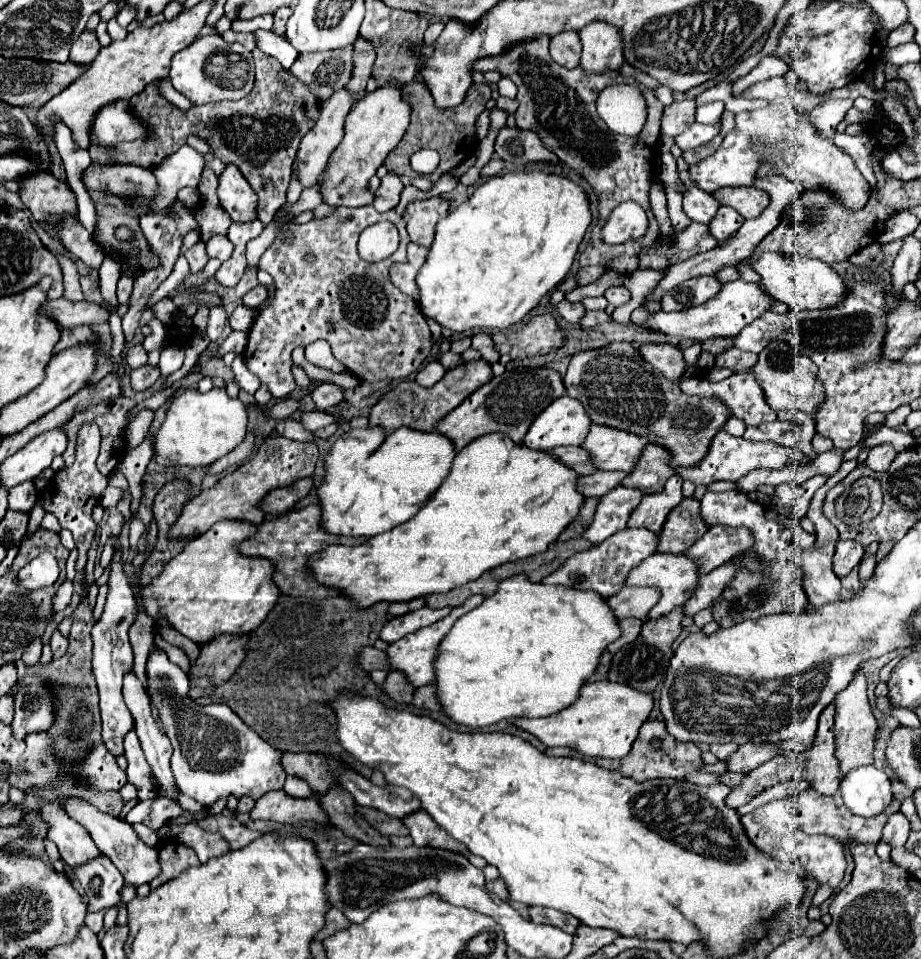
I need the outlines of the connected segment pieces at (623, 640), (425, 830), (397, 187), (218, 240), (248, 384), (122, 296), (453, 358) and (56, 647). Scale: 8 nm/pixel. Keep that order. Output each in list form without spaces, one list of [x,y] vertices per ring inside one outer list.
[[[619,619],[619,625],[623,629],[623,635],[615,643],[611,643],[607,647],[607,651],[611,651],[611,653],[617,653],[621,647],[625,647],[633,639],[637,639],[637,635],[639,635],[639,631],[643,627],[643,621],[641,619]]]
[[[417,811],[417,815],[409,815],[409,819],[403,819],[403,823],[409,829],[409,835],[413,837],[413,841],[415,841],[417,847],[431,845],[431,847],[439,847],[439,849],[449,849],[449,851],[463,853],[465,857],[469,853],[445,829],[441,829],[429,815],[425,815],[425,811]]]
[[[387,173],[387,175],[381,179],[379,189],[375,191],[373,207],[375,207],[377,211],[381,211],[381,213],[391,211],[391,209],[399,203],[401,191],[403,191],[401,177],[399,177],[399,175],[393,175],[393,173]]]
[[[215,235],[207,241],[207,255],[219,261],[227,261],[233,253],[233,243],[225,235]]]
[[[238,355],[231,365],[231,369],[234,373],[234,379],[238,383],[239,387],[251,395],[259,389],[261,382],[253,375],[246,367],[243,357]]]
[[[122,274],[117,283],[117,300],[120,304],[129,300],[133,289],[133,277]]]
[[[451,351],[443,353],[441,356],[439,355],[438,359],[446,370],[453,369],[455,364],[461,365],[464,363],[460,355]]]
[[[55,631],[53,633],[53,637],[51,637],[51,651],[53,651],[53,659],[59,659],[59,657],[63,657],[65,655],[65,651],[67,651],[67,639],[59,633],[59,631]]]

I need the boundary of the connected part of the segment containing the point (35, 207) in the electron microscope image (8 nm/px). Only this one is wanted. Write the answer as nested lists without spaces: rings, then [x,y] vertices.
[[[41,171],[41,175],[29,175],[29,179],[17,179],[17,183],[23,205],[47,231],[49,231],[47,225],[49,211],[55,215],[63,213],[77,215],[75,193],[51,171]]]

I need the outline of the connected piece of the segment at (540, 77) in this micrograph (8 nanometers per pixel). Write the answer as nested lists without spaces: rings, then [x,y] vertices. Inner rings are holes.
[[[537,37],[529,39],[525,43],[515,43],[513,47],[507,47],[501,55],[477,59],[473,63],[475,71],[499,71],[501,75],[509,77],[519,93],[519,109],[517,109],[517,127],[521,129],[533,129],[539,135],[551,135],[551,137],[541,137],[543,145],[553,151],[563,163],[579,171],[597,191],[599,197],[599,221],[591,229],[591,245],[581,253],[579,265],[607,265],[611,269],[617,269],[621,273],[631,273],[637,269],[637,257],[639,253],[649,247],[657,233],[659,225],[649,209],[649,177],[651,177],[651,161],[655,155],[657,139],[659,139],[659,129],[661,129],[661,115],[663,115],[663,105],[657,101],[651,89],[647,89],[643,83],[639,83],[633,77],[623,77],[619,71],[605,71],[601,75],[585,75],[581,67],[575,69],[565,69],[559,63],[555,63],[549,55],[549,37]],[[611,85],[637,85],[639,91],[643,93],[647,101],[647,123],[637,137],[627,137],[627,135],[613,135],[609,127],[599,119],[597,115],[597,95]],[[623,201],[635,201],[639,203],[647,217],[649,217],[649,227],[647,233],[642,237],[627,241],[619,245],[609,245],[603,241],[601,230],[607,223],[611,211],[623,203]]]

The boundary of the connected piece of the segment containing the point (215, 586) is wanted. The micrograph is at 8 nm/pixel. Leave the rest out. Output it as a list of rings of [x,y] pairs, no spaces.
[[[221,521],[215,523],[207,533],[197,535],[175,559],[171,559],[165,565],[165,571],[151,581],[149,587],[143,587],[143,605],[147,613],[157,621],[159,615],[167,615],[171,627],[181,631],[185,637],[207,643],[217,635],[231,633],[231,635],[243,635],[255,631],[269,615],[269,611],[277,605],[279,597],[277,587],[269,583],[269,575],[273,575],[273,567],[265,563],[265,559],[245,559],[245,555],[237,555],[237,543],[243,543],[243,539],[249,539],[257,531],[257,525],[241,521]]]

